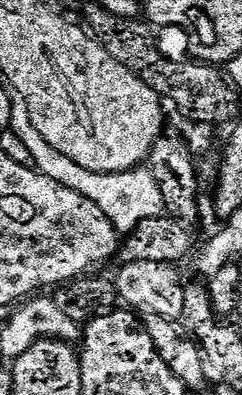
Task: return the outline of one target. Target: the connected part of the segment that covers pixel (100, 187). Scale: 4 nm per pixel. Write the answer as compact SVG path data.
M28 135L27 148L31 151L34 167L48 180L69 188L94 206L111 222L127 228L134 229L139 221L148 217L152 198L155 198L150 188L150 179L140 176L137 170L124 170L121 172L89 172L79 168L60 152L53 150L39 136Z

